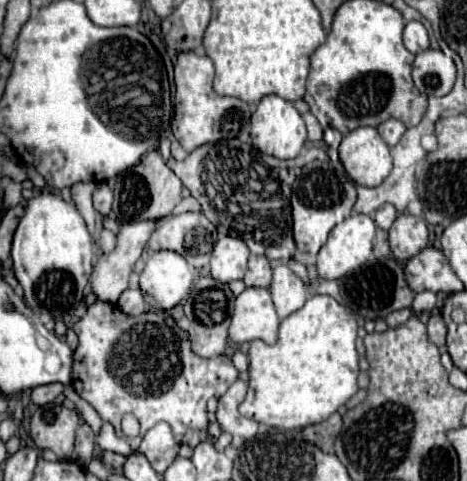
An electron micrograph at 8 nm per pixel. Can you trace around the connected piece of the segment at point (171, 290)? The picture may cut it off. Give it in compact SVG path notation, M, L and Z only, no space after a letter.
M159 250L145 262L139 284L149 306L157 310L171 310L189 296L193 280L195 272L181 254Z

